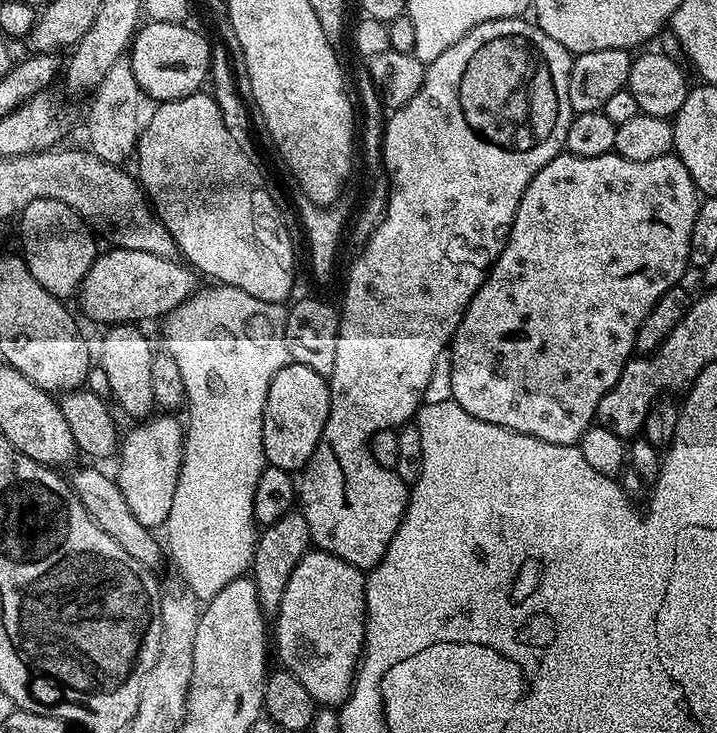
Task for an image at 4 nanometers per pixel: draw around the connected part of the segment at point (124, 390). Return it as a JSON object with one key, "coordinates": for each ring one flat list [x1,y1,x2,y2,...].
{"coordinates":[[135,323,111,325,105,331,108,333,105,334,104,341,100,344,100,356,98,352,98,367,106,370,115,407,124,408,125,414,132,422,149,419,157,411,150,379,154,349,152,349,151,342,148,341,147,334,140,328,143,327,137,326]]}

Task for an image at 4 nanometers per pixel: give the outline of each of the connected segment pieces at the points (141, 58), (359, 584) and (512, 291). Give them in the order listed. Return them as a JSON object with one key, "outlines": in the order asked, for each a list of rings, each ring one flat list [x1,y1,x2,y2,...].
{"outlines":[[[157,20,145,23,137,31,130,49,130,63,140,90,152,102,186,98,201,91,210,76,212,47,207,38,187,23,171,24]],[[309,550,307,554,298,562,298,566,294,566,294,574,290,574,290,582,286,582,286,594,282,594,282,606,276,611,274,617,274,652,280,655,280,660,287,671,294,674,294,678,298,678,298,682,302,682,302,686,306,686,306,690,320,706,340,706,348,699,352,682,356,679,356,670,360,667,360,661,364,655,364,623,366,622,366,590,364,589,366,576,361,569,350,566,350,562,346,562,342,558,338,558,329,552,319,550]],[[565,150,550,162,546,162,546,166,542,166,542,170,538,170,538,174,534,174,530,186,526,186,526,194,522,194,522,198,518,202,516,217,512,223,511,230,508,232,508,241,504,243,504,249,500,252,500,256,488,269,482,286,474,294,470,306,464,311,464,317,458,326,456,335,452,337,450,345,450,356,452,352,451,399,455,400,458,406,462,406,462,410,466,410,466,414,474,414,474,418,482,418,482,422,490,422,494,426,506,426,510,430,533,436,542,442,550,442,551,444,576,444,579,442,585,430,592,427,596,420,598,402,602,402,602,398,612,389,614,382,618,382,622,370,628,365,628,361,632,359,636,352,636,335,638,334,638,326,642,326,642,318,646,318,646,314,650,314,650,310,654,310,658,298,662,298,662,294,666,294,666,290,677,287,683,281,680,279,683,278,684,271,689,271,690,230,694,230,694,214,698,214,698,206,701,199,701,193,698,191,695,182,690,178,690,170,686,170,686,166,682,166,682,162,674,154,669,154,662,158,650,158,650,162,630,162,626,158,617,156,615,151,602,154,598,158,582,158,581,156,574,156,571,152]]]}

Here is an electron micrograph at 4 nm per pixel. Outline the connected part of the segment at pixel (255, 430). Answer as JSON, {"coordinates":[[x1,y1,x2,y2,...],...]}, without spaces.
{"coordinates":[[217,283,212,288,201,287,182,306,178,306,168,316,163,317,164,324,164,344,167,355,178,366,178,371,182,373,182,383,186,385,186,394,188,403,186,413,186,447,182,466,180,467,180,477,178,486,174,490,174,506,170,506,170,514,166,531,168,531,168,544,166,540,166,552,172,555,172,560,176,563,176,568,181,572,182,583,188,591,195,594,197,601,207,602,213,600,218,593,230,582,234,582,240,576,245,575,251,569,252,555,256,549,256,538,258,535,258,525,254,518,254,488,258,486,258,478,262,470,266,467,264,459,264,447,262,446,262,422,264,421,264,407,266,406,266,394,270,390,270,382,274,382,274,374,282,370,290,363,288,351,286,350,286,318,288,317,288,308,284,304,275,304,274,302,262,302,258,298,250,298,246,290,238,290,229,284]]}

